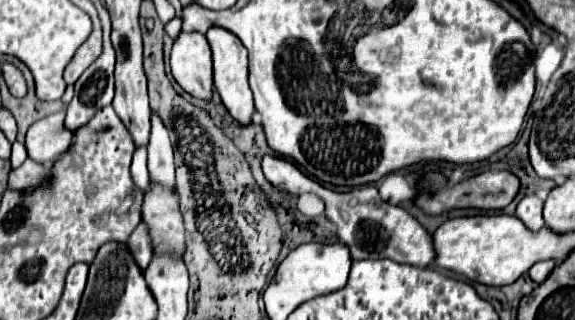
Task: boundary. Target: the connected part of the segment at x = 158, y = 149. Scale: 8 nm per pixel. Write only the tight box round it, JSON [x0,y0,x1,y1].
[147,113,175,185]

